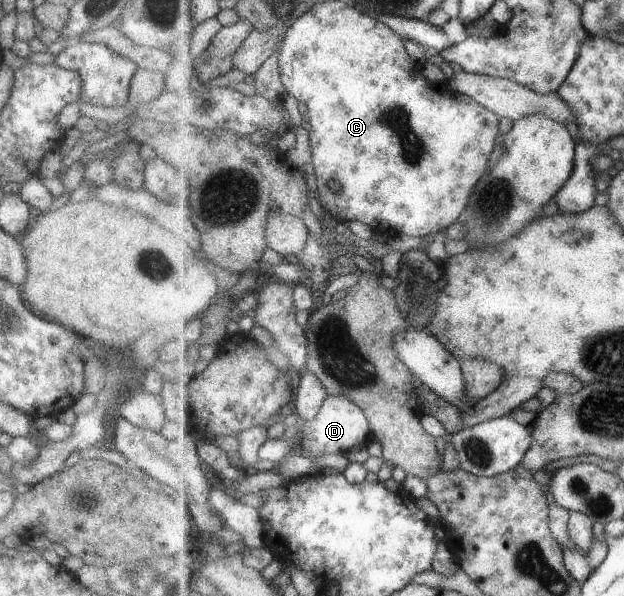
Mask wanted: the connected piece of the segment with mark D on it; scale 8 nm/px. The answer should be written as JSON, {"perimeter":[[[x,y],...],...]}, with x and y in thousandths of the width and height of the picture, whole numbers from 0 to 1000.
{"perimeter":[[[526,663],[503,705],[481,706],[478,730],[484,732],[481,750],[484,760],[495,755],[500,762],[524,763],[546,760],[551,763],[569,747],[585,742],[587,748],[598,738],[593,703],[554,663]]]}

